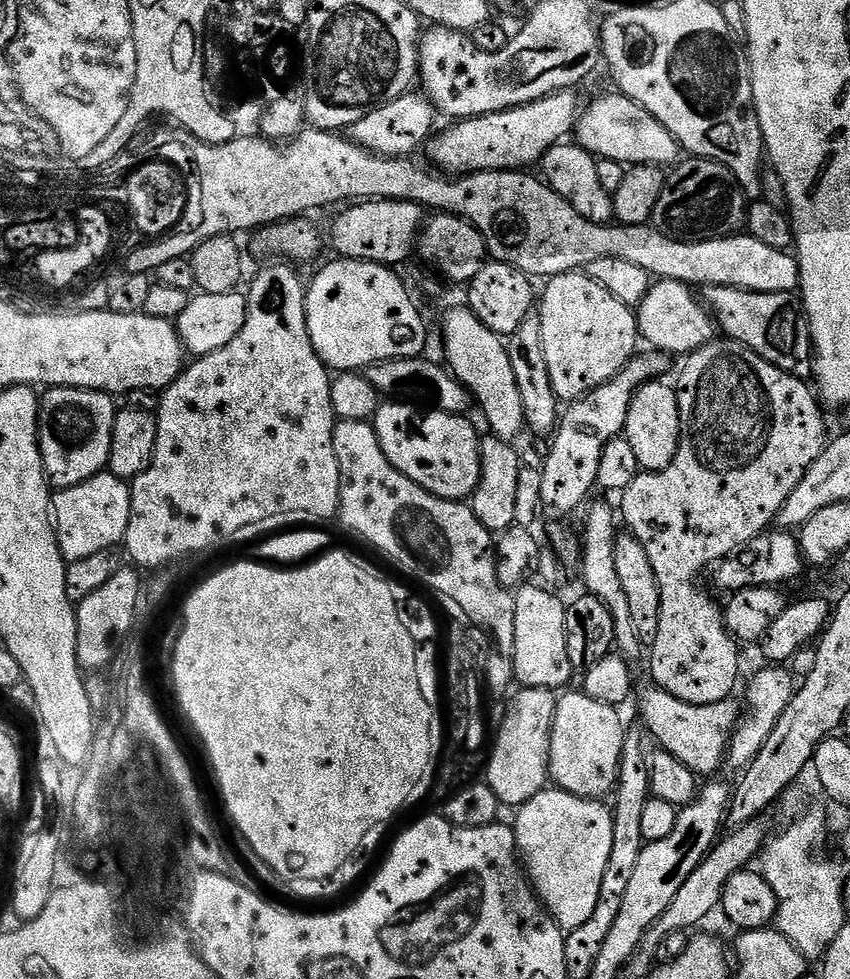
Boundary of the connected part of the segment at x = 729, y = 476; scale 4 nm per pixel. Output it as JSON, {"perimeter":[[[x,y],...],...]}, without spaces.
{"perimeter":[[[717,338],[712,341],[711,344],[704,344],[697,352],[688,353],[686,359],[683,361],[684,369],[680,372],[680,384],[678,383],[678,406],[680,407],[680,448],[674,454],[674,462],[670,466],[666,466],[661,472],[646,472],[641,471],[639,476],[634,478],[634,482],[630,482],[630,486],[626,486],[623,490],[622,495],[619,497],[620,508],[618,504],[618,512],[622,517],[622,524],[624,524],[627,531],[632,537],[636,539],[642,546],[642,550],[646,550],[647,557],[650,558],[650,566],[654,568],[654,574],[658,578],[658,586],[660,587],[660,617],[658,618],[658,634],[656,635],[656,641],[650,646],[650,652],[652,652],[652,680],[651,683],[655,687],[662,689],[663,692],[669,692],[674,698],[678,698],[682,702],[687,704],[713,704],[714,702],[722,702],[723,700],[729,699],[733,695],[732,691],[736,688],[736,679],[740,676],[740,651],[742,651],[741,645],[735,638],[728,633],[728,629],[724,627],[724,614],[721,605],[715,604],[706,593],[700,589],[700,584],[696,579],[700,575],[707,573],[715,564],[722,558],[726,558],[730,554],[734,554],[740,548],[744,548],[748,543],[754,538],[764,535],[765,532],[769,531],[776,524],[776,516],[782,510],[782,506],[786,502],[786,498],[790,498],[790,494],[794,494],[794,486],[798,486],[798,482],[802,482],[802,478],[806,474],[806,470],[810,470],[812,463],[818,458],[818,454],[822,454],[826,443],[826,435],[824,436],[824,412],[822,409],[816,405],[816,400],[818,401],[818,396],[811,387],[807,388],[805,381],[799,376],[791,376],[786,374],[782,370],[778,370],[778,366],[774,366],[770,362],[766,362],[758,354],[754,354],[754,350],[750,350],[746,346],[736,343],[734,340],[729,340],[727,338]]]}

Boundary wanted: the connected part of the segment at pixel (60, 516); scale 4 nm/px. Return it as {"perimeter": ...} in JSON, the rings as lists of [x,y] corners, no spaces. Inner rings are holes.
{"perimeter":[[[105,470],[78,486],[61,488],[51,497],[50,511],[56,541],[65,561],[87,558],[98,550],[123,545],[126,526],[130,526],[132,490],[129,481],[119,480]]]}

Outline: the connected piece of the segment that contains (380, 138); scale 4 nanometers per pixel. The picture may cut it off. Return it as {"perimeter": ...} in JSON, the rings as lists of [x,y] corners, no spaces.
{"perimeter":[[[409,90],[397,100],[386,102],[386,106],[378,106],[378,110],[366,114],[366,118],[358,118],[358,122],[349,126],[346,132],[357,146],[365,148],[367,152],[398,160],[411,157],[419,148],[421,151],[427,145],[437,127],[436,119],[438,113],[432,107],[432,101],[419,91]]]}

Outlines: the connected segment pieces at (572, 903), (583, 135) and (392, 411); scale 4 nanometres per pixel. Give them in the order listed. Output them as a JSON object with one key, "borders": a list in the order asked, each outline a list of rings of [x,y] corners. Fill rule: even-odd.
{"borders":[[[[552,786],[519,805],[514,831],[523,871],[548,915],[565,933],[582,926],[594,914],[594,906],[598,906],[602,874],[606,874],[610,845],[614,843],[611,807]]],[[[623,94],[600,96],[592,105],[585,107],[580,114],[574,133],[575,143],[592,156],[602,160],[613,160],[625,166],[633,164],[655,164],[672,166],[681,159],[682,149],[672,137],[670,130],[650,115],[645,108],[638,106]]],[[[384,402],[377,408],[374,427],[386,458],[418,486],[443,500],[467,501],[480,481],[480,441],[476,428],[464,414],[425,410],[412,402]]]]}

